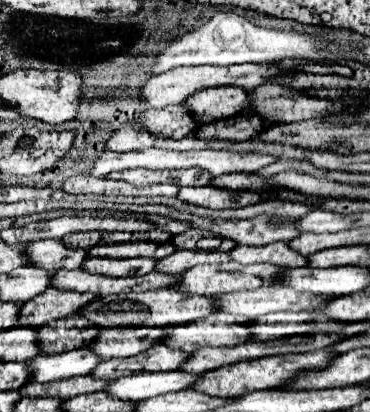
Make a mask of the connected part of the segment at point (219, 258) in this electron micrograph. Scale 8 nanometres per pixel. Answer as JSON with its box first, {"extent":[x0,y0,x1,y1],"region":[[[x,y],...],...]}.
{"extent":[156,250,230,274],"region":[[[176,250],[172,256],[158,260],[156,270],[166,272],[166,274],[182,274],[190,270],[192,266],[198,264],[208,264],[208,262],[228,262],[230,254],[228,252],[206,252],[206,250]]]}

